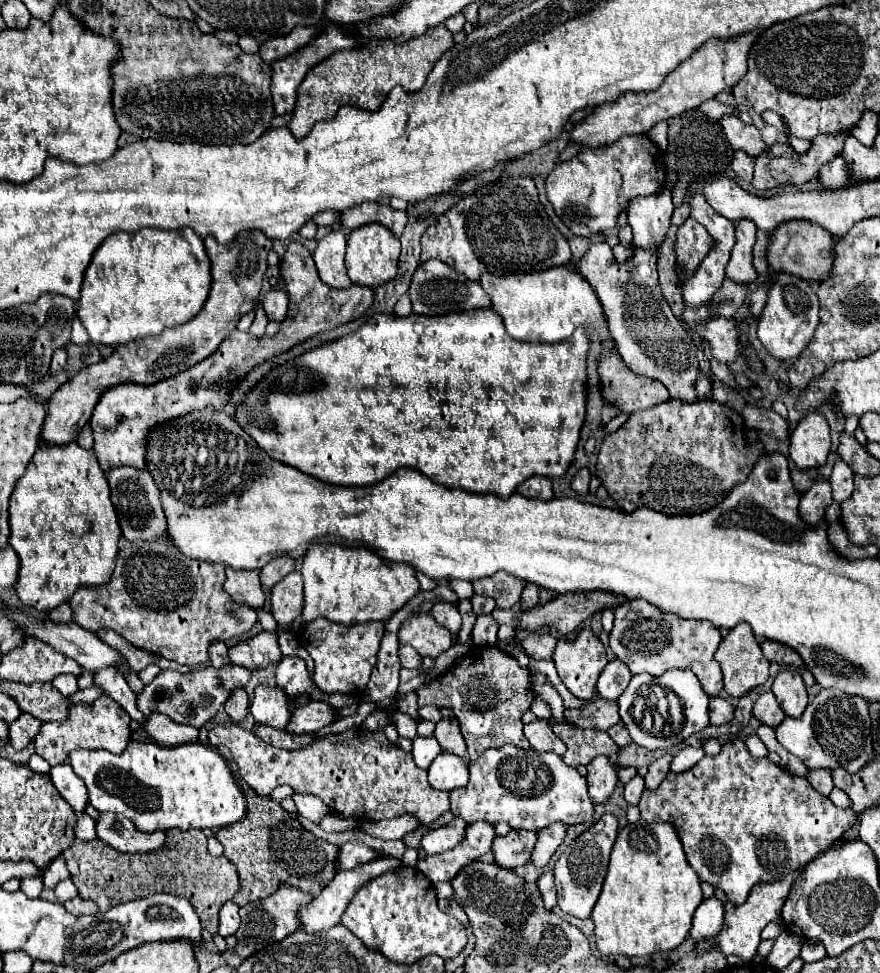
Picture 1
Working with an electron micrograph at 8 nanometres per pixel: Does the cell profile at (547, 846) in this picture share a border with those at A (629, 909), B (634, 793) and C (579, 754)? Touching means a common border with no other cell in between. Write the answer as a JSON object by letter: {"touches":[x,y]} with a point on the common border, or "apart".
{"A":"apart","B":"apart","C":"apart"}

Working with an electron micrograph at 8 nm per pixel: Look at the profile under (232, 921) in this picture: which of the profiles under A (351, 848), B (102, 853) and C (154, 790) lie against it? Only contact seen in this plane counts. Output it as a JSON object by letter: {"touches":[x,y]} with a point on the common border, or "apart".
{"A":"apart","B":{"touches":[218,913]},"C":"apart"}

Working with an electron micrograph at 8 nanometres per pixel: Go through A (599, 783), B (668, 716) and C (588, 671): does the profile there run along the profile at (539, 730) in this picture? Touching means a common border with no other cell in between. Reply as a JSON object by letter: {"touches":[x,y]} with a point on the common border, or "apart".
{"A":"apart","B":"apart","C":"apart"}

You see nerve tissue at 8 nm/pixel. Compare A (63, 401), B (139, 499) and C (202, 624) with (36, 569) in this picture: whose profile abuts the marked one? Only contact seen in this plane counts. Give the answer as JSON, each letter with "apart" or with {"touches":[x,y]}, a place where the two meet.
{"A":{"touches":[56,444]},"B":{"touches":[113,504]},"C":{"touches":[102,583]}}

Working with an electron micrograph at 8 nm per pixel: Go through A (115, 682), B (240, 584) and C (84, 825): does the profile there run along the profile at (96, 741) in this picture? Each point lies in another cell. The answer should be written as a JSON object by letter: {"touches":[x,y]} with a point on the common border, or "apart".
{"A":{"touches":[118,704]},"B":"apart","C":"apart"}

